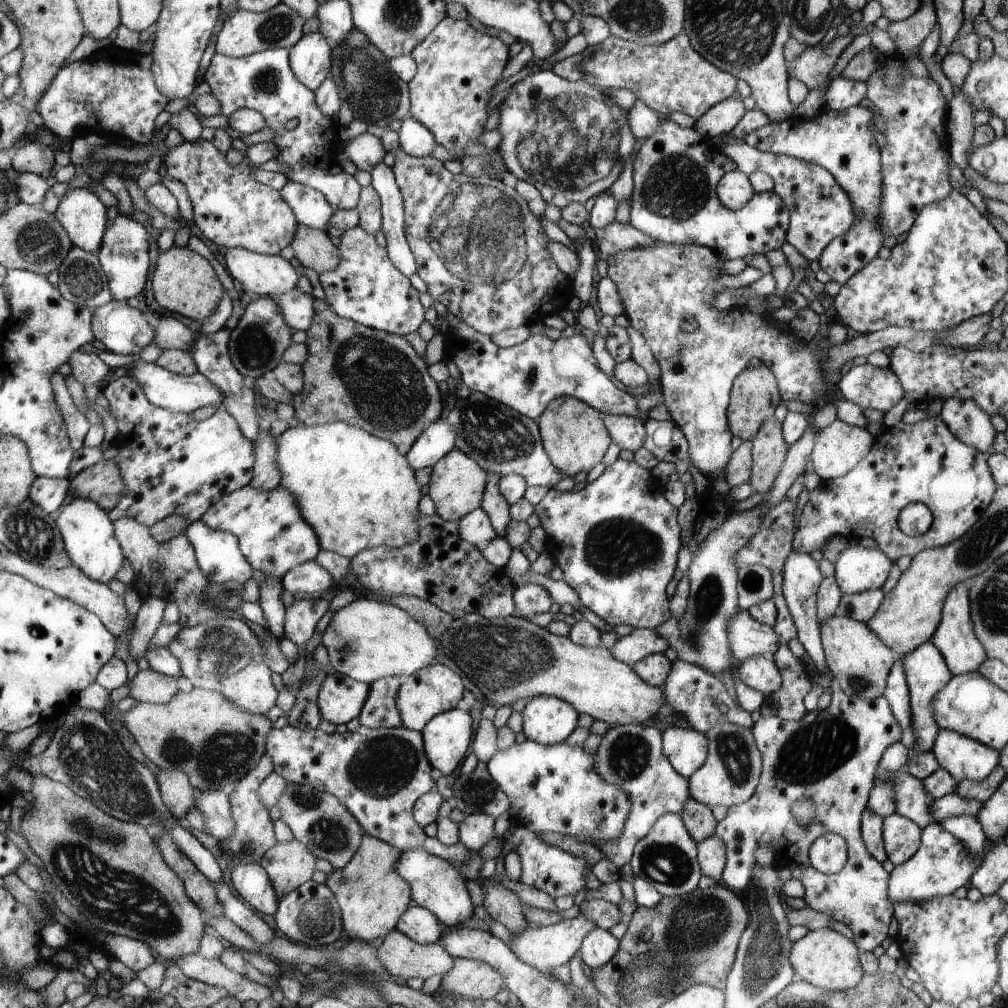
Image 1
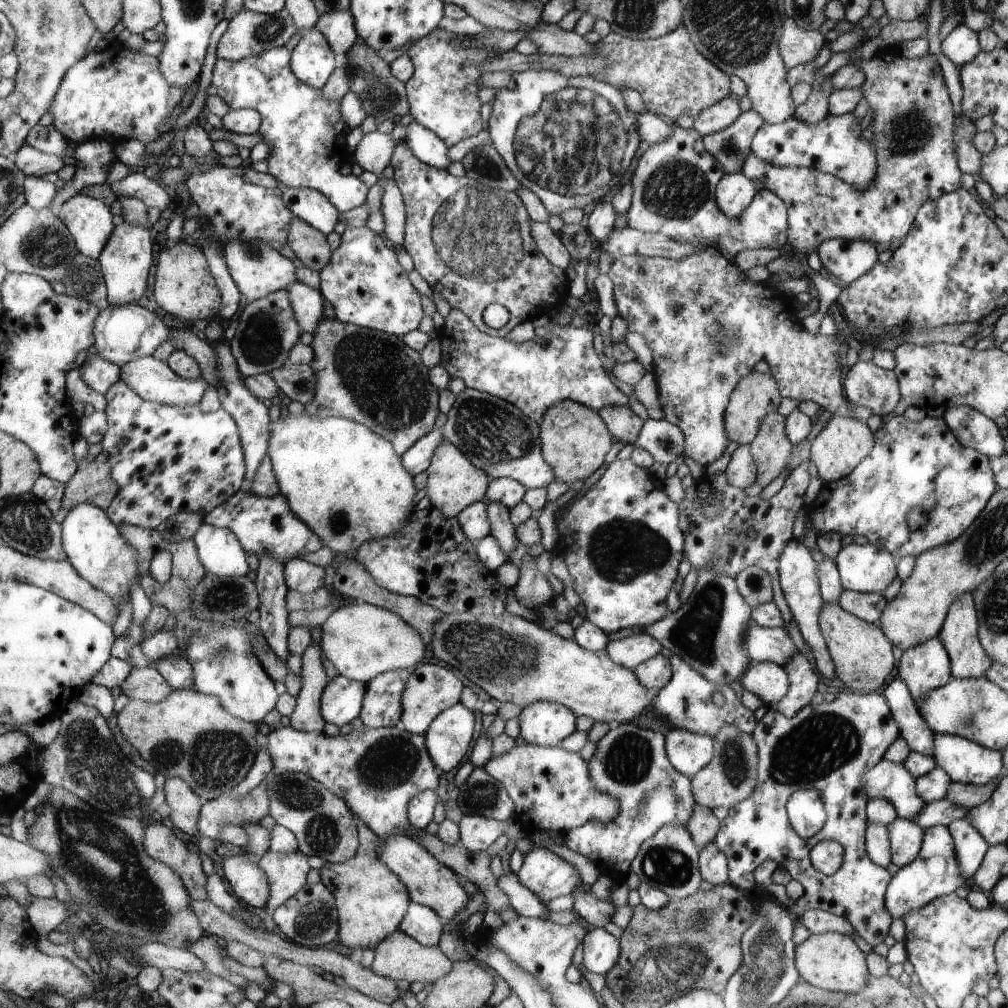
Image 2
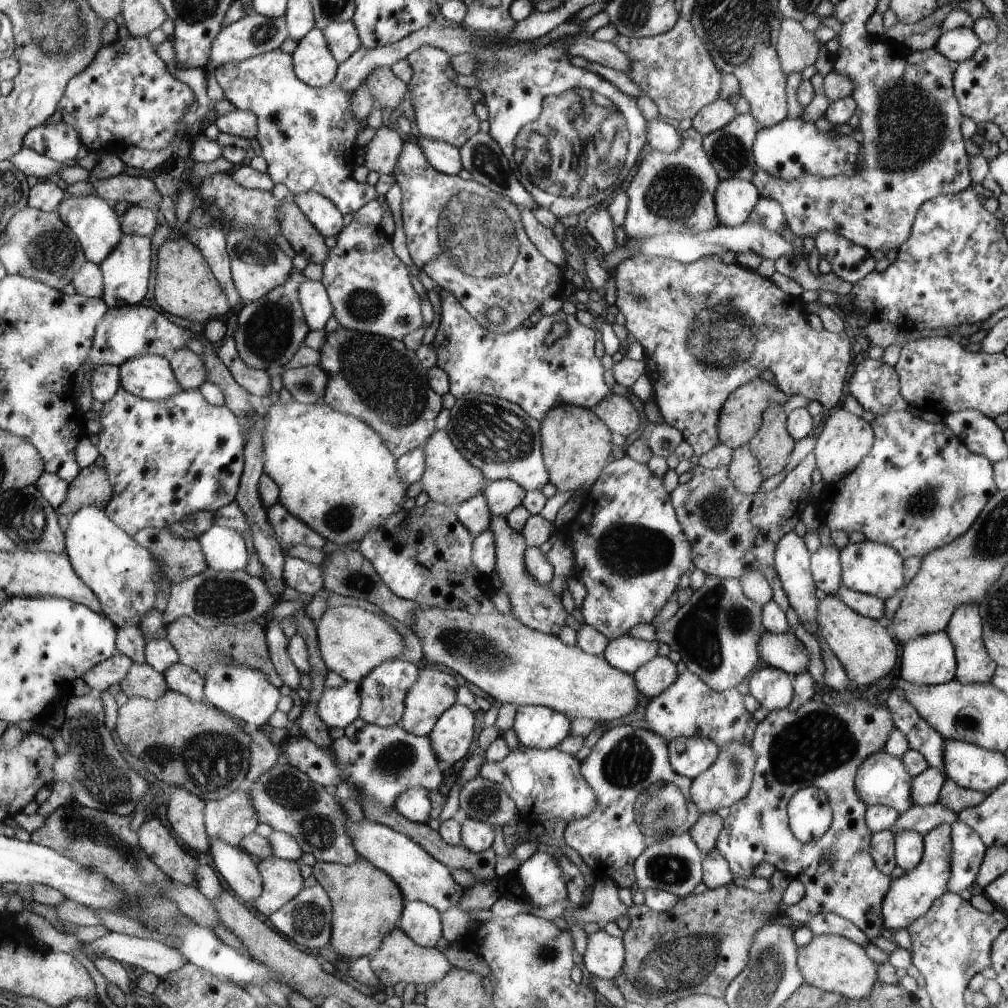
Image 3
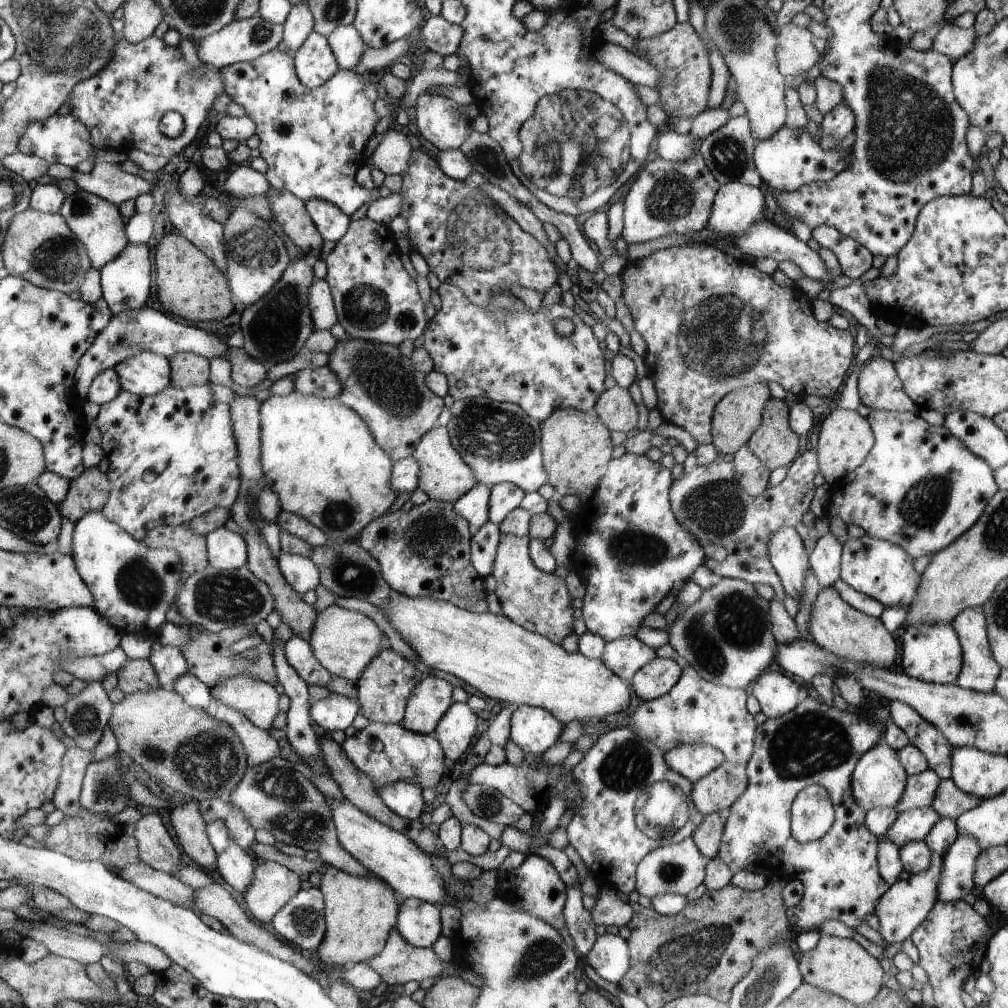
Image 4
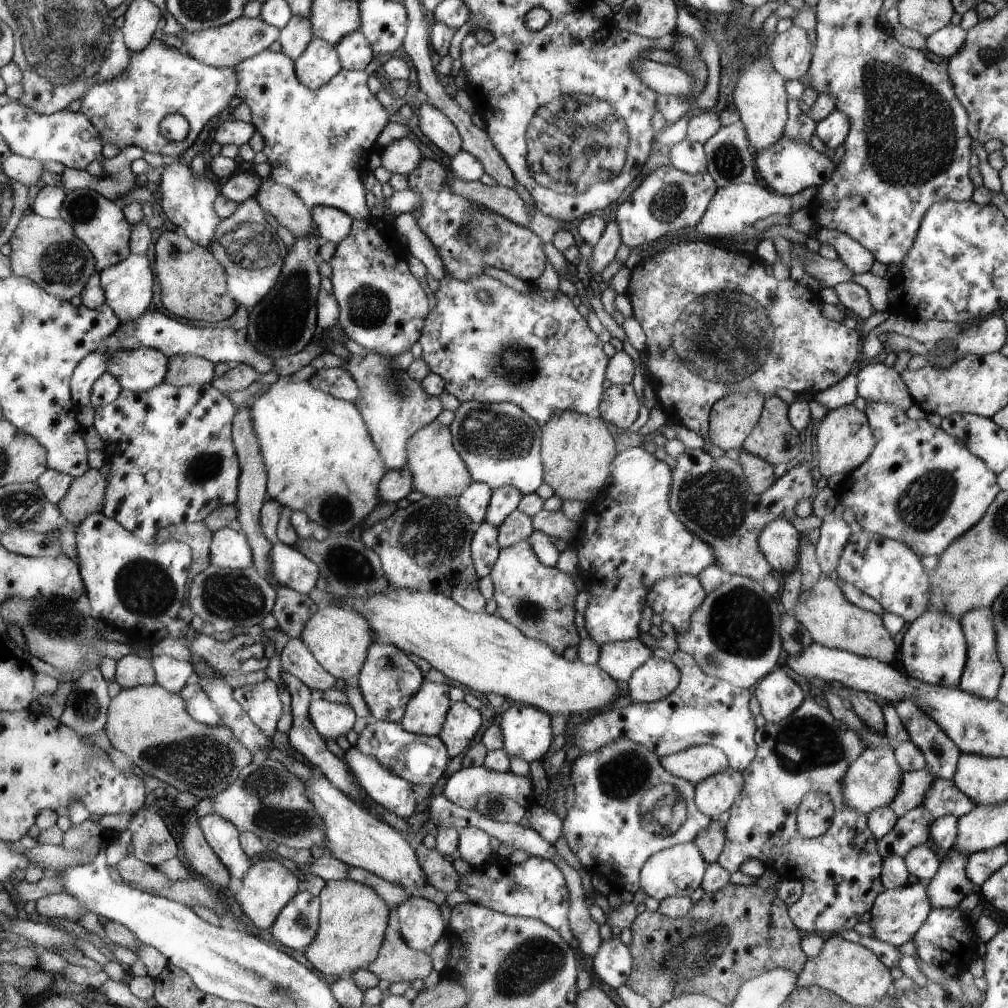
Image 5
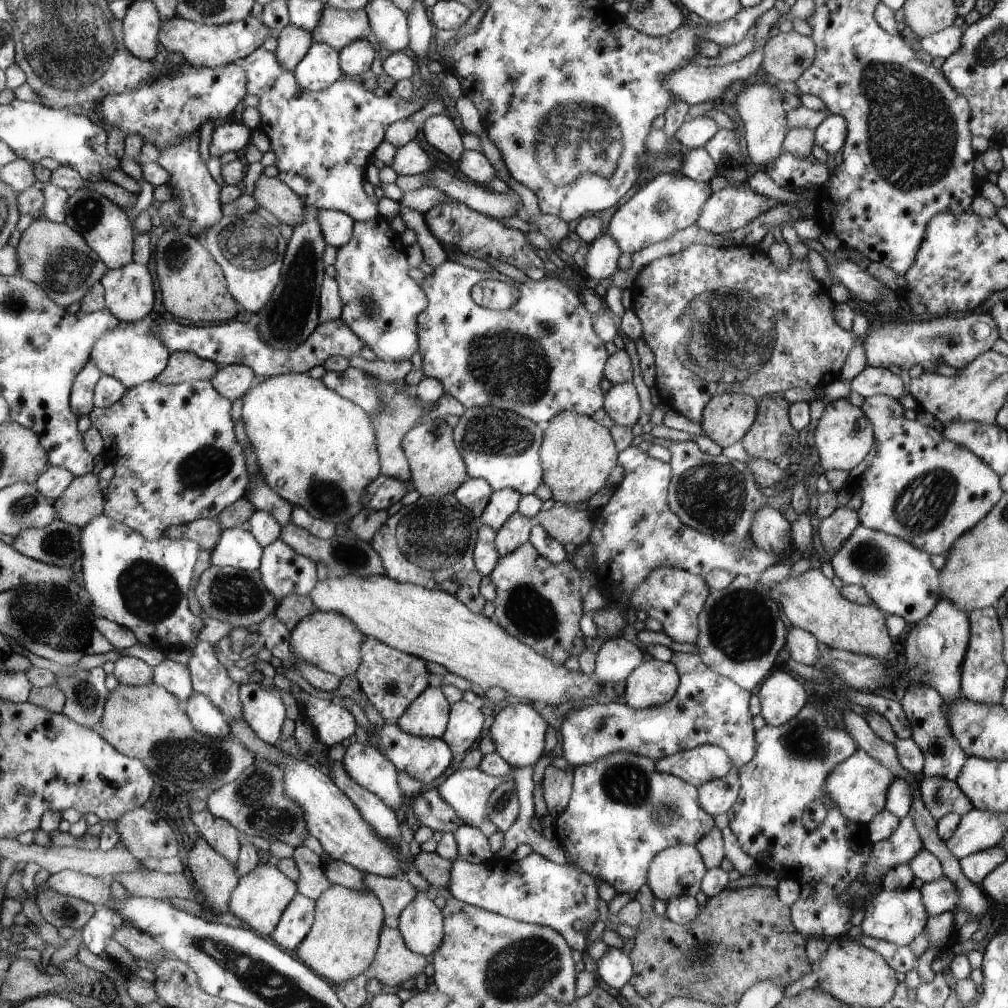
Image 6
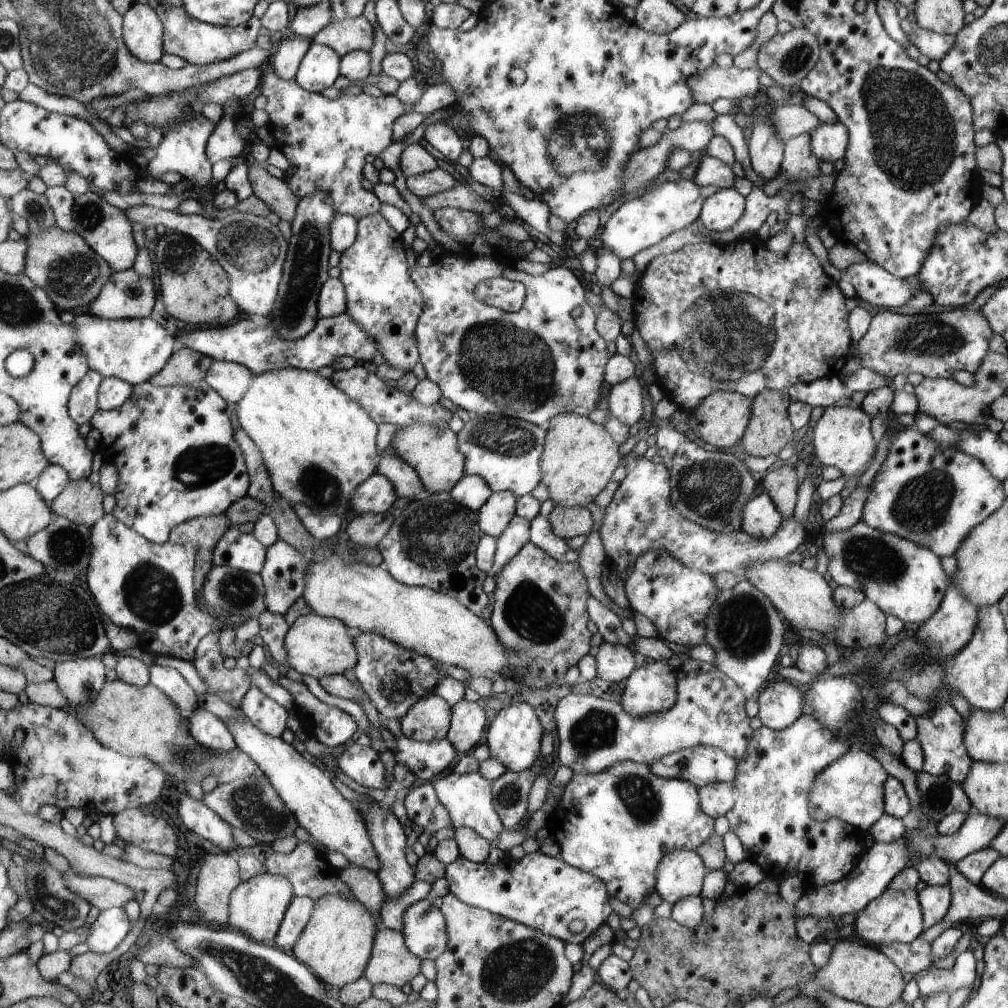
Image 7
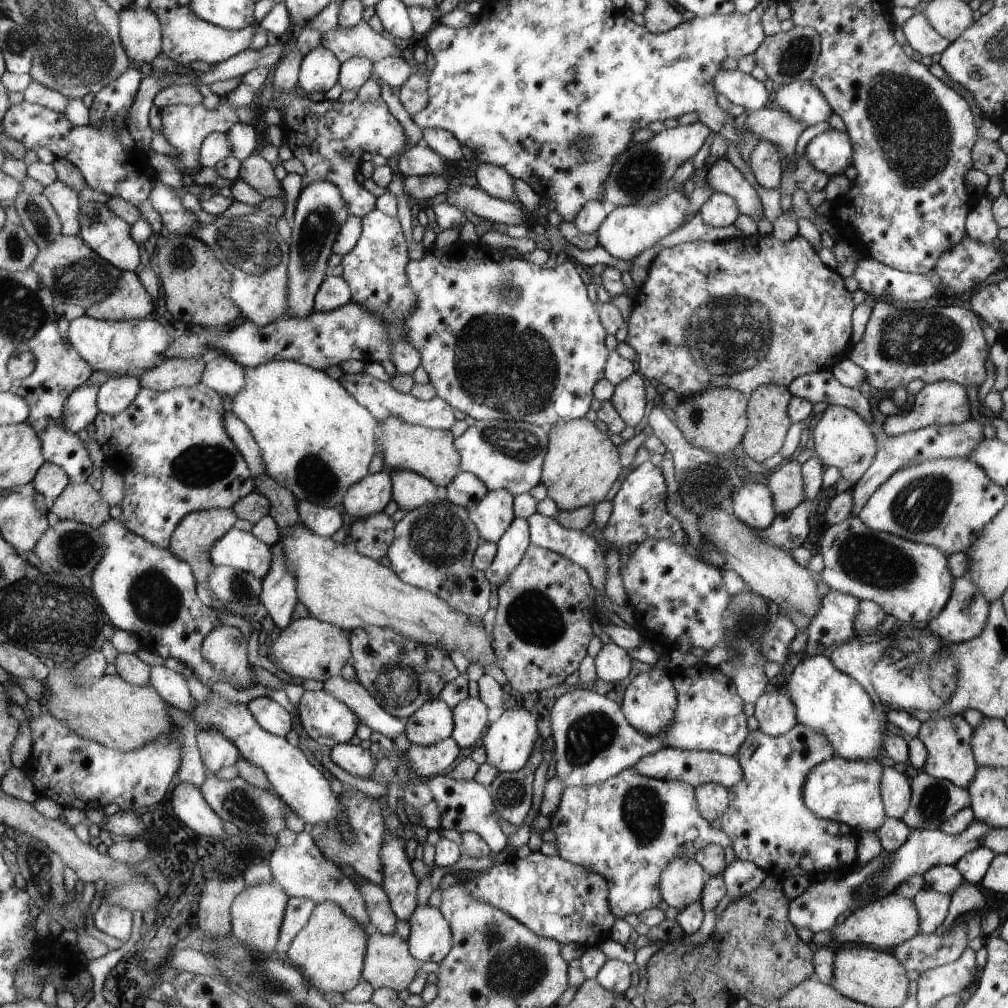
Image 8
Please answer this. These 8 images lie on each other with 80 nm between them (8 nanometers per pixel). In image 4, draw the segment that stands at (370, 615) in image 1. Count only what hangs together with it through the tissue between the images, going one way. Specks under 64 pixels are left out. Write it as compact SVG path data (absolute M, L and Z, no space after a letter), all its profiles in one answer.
M336 604L317 613L312 632L310 644L317 661L330 674L354 683L358 682L367 666L385 649L382 640L386 635L374 620L363 613Z

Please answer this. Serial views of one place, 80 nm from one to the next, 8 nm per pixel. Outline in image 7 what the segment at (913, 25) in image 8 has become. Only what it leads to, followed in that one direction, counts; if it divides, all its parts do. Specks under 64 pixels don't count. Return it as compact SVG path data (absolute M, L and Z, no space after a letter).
M914 17L901 20L901 28L910 34L910 40L921 52L923 59L940 60L956 44L956 35L938 34L924 29L914 20Z

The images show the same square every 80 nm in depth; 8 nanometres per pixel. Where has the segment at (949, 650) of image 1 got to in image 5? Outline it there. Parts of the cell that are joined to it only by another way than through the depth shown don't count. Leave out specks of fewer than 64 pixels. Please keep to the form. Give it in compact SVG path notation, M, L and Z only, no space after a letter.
M986 607L969 610L966 614L961 616L959 621L962 625L968 648L965 669L960 677L958 687L964 692L976 695L980 698L996 698L1001 678L1006 669L999 661L996 652L996 635L993 627L992 611Z

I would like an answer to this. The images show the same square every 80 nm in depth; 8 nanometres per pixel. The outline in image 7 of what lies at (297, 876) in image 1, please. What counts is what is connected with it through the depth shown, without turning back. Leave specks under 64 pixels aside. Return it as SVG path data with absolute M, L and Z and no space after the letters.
M266 870L258 876L242 880L230 898L231 925L250 938L256 939L256 942L274 943L283 917L290 908L292 896L294 896L292 883L280 873L271 873Z

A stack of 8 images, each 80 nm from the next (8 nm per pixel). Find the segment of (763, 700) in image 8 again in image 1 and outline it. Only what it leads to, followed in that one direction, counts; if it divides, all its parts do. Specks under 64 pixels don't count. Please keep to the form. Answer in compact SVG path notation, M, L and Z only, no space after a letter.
M753 656L739 662L736 668L739 679L753 689L758 689L765 696L777 691L781 685L781 674L774 660L763 656Z

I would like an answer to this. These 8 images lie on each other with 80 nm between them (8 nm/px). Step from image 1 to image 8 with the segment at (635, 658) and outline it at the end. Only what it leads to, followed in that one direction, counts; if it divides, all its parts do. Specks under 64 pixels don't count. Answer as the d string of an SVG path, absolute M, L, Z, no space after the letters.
M612 641L603 645L593 659L600 681L620 682L632 672L632 660L630 660L628 652Z

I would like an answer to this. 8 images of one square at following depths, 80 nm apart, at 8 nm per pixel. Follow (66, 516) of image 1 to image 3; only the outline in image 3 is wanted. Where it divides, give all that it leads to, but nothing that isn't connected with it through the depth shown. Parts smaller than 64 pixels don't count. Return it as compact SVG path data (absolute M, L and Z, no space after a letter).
M86 505L69 517L65 534L65 553L75 573L103 603L103 614L117 627L139 626L140 618L154 607L155 584L162 576L162 559L156 559L131 535L96 505Z

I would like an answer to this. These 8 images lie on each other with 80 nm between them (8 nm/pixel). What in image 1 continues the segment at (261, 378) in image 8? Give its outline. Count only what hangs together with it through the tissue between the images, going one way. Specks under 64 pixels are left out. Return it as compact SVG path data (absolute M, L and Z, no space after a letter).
M330 421L324 425L313 427L306 424L299 424L295 428L288 426L281 433L277 434L277 438L279 439L278 463L282 474L282 484L299 499L299 507L303 513L303 517L315 529L315 533L319 537L321 550L330 551L331 553L351 559L360 551L367 548L387 546L391 549L401 549L410 543L415 543L419 539L419 518L421 517L421 513L418 506L420 506L420 500L423 497L420 493L422 486L418 484L416 477L414 477L415 468L411 466L407 457L400 453L400 450L393 442L378 438L361 427L354 427L342 421Z

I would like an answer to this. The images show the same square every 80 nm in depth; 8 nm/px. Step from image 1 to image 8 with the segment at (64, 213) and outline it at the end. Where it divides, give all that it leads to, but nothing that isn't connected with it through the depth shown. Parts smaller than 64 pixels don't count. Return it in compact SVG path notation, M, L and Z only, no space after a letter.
M81 201L79 208L79 234L93 251L107 259L112 266L119 267L121 271L135 271L139 268L140 248L130 236L130 226L124 218L119 217L109 206L98 201Z

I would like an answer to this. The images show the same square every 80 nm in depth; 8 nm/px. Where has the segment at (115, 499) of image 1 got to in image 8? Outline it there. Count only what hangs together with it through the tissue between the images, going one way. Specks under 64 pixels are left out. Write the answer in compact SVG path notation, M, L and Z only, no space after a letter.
M72 483L56 498L48 512L53 519L68 519L98 529L111 516L110 505L99 495L96 485Z

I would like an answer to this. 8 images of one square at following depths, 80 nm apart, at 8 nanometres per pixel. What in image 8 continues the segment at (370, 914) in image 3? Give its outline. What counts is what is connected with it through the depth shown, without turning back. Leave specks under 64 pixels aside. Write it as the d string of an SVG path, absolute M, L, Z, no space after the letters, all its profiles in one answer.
M323 902L311 908L306 926L294 937L284 957L304 970L312 988L323 994L332 990L343 994L360 982L368 940L369 932L340 905Z

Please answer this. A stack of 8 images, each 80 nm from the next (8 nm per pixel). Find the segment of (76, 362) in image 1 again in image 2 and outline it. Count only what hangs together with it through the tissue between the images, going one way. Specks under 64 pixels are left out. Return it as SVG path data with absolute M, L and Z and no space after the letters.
M93 354L80 366L80 378L88 388L104 394L111 384L121 378L120 367Z

